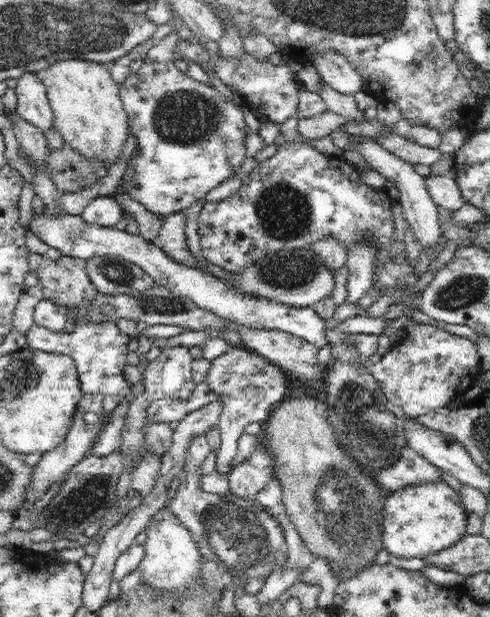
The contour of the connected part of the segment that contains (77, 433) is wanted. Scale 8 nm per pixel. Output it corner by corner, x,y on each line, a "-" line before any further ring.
84,392
79,400
73,421
65,439
61,441
55,449
46,451
40,462
36,465
35,470
35,489
29,493
29,501
27,505
40,501
41,497
45,494
45,491
55,483
58,478
65,477
66,474
75,467
82,458
87,456
87,449
97,433
97,429
101,427
101,421
103,421
103,408
102,403
104,401
104,395
91,394
90,392

